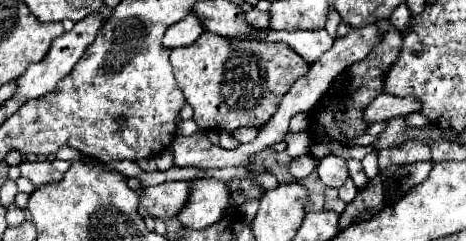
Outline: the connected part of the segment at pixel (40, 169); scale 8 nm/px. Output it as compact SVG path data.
M25 161L19 165L21 167L21 175L31 179L35 187L47 185L47 183L59 183L63 179L63 173L59 173L57 169L53 169L53 165L49 161Z

